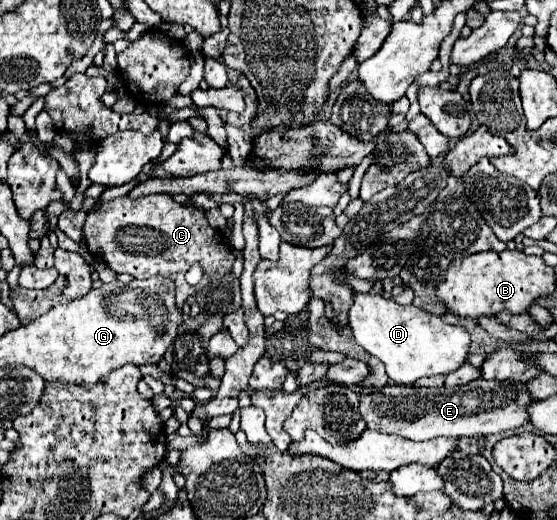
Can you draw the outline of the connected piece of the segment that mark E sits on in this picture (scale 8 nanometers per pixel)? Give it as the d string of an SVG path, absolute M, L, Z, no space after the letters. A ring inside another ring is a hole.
M476 379L462 387L430 389L430 387L402 387L386 385L372 395L360 395L360 413L368 429L380 433L396 433L412 441L426 441L434 437L480 437L508 429L518 429L530 421L528 405L536 399L518 381L488 381Z

